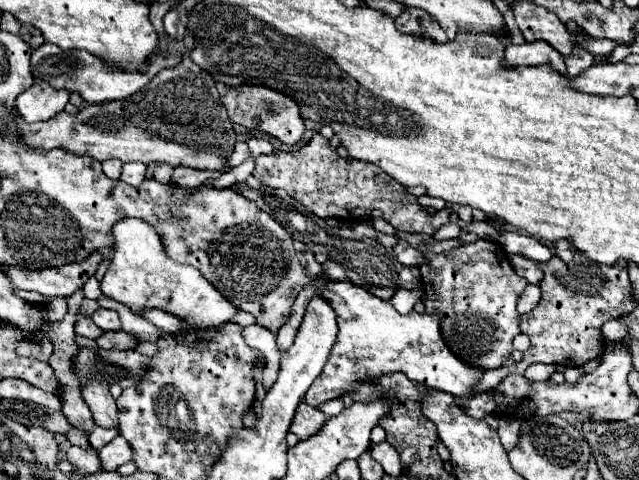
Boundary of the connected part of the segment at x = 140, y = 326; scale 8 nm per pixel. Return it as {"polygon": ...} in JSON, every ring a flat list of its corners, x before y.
{"polygon":[[101,297,101,299,99,299,99,303,101,303,101,307,113,307,113,309,119,313,119,317,121,317,123,329,125,329,125,331,129,331,133,337,143,339,143,341,155,341,155,339,159,337,159,333,161,333,161,331,159,331,153,323,149,323,149,321,145,321,143,317,135,315,129,307,121,305,119,301,109,299,109,297]]}

